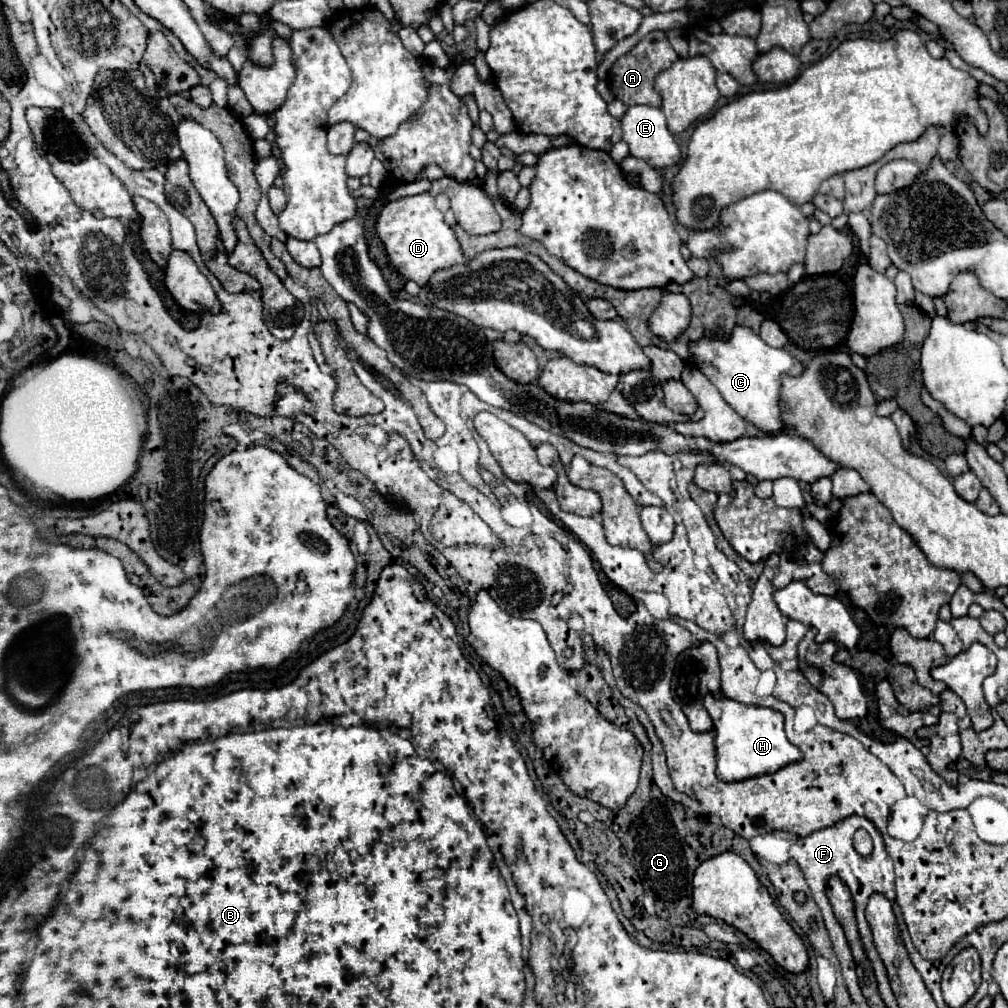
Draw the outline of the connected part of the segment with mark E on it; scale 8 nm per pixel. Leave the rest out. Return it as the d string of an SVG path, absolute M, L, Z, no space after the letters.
M630 106L622 118L622 132L630 154L646 160L652 168L668 168L680 160L680 148L660 108Z

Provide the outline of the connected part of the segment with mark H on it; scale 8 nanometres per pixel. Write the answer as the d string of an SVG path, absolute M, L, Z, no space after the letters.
M704 698L704 708L708 710L714 722L716 734L716 754L718 754L718 768L716 776L724 782L744 780L750 776L776 772L790 762L802 760L802 752L794 746L784 732L784 716L772 708L762 706L748 706L730 698Z

